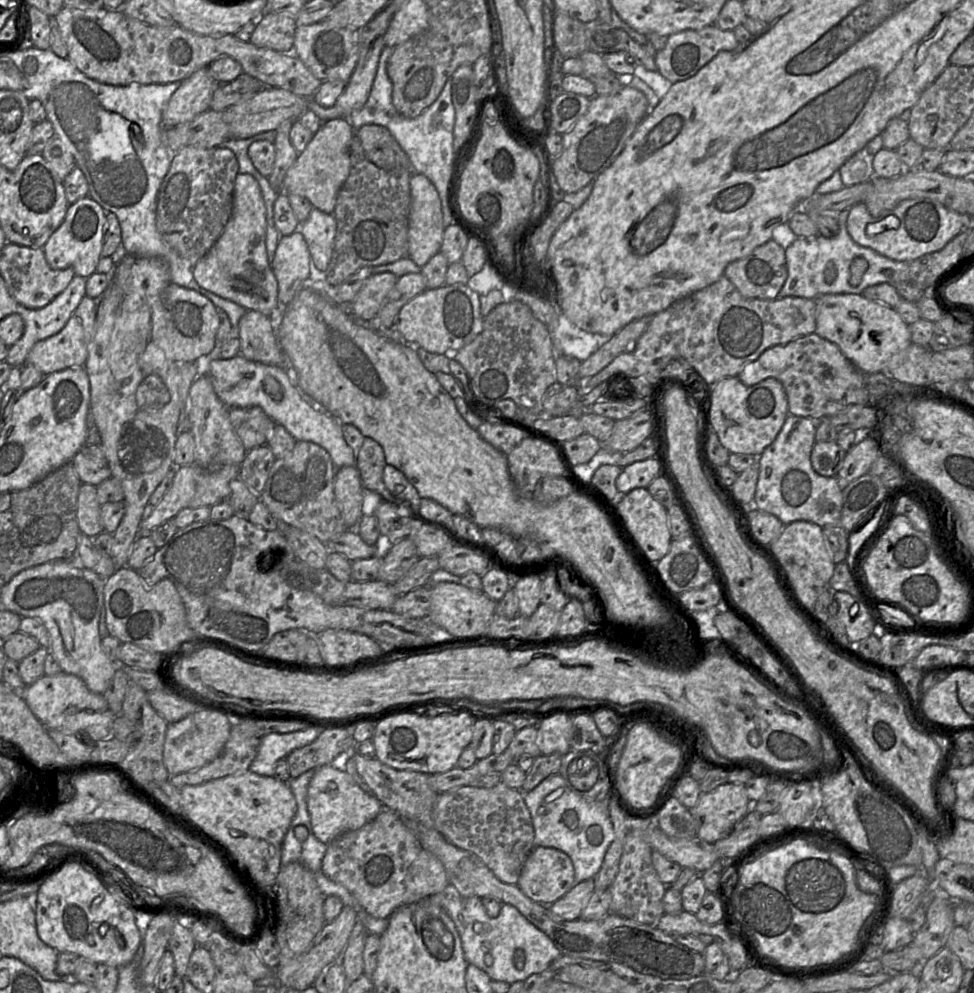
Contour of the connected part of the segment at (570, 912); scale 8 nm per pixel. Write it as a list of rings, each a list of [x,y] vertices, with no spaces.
[[[594,878],[587,879],[576,884],[563,897],[549,905],[549,908],[554,915],[563,920],[578,919],[594,890]]]

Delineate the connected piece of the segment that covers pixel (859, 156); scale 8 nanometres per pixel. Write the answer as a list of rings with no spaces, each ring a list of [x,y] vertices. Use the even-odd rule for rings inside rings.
[[[881,134],[871,139],[861,150],[851,156],[840,168],[839,172],[844,187],[863,183],[874,177],[873,159],[883,148]]]

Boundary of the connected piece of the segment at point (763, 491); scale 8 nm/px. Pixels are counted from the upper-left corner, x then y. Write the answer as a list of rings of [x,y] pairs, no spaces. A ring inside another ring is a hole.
[[[788,414],[775,440],[759,457],[759,475],[754,501],[759,510],[779,518],[784,525],[805,520],[819,525],[840,525],[842,490],[835,476],[822,476],[812,467],[810,455],[815,441],[816,420]]]

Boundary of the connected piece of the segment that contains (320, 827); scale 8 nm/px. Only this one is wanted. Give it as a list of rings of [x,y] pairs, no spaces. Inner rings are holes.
[[[324,765],[318,768],[308,785],[307,805],[315,837],[330,844],[340,835],[358,830],[374,820],[384,809],[383,804],[372,794],[365,792],[346,772]]]

